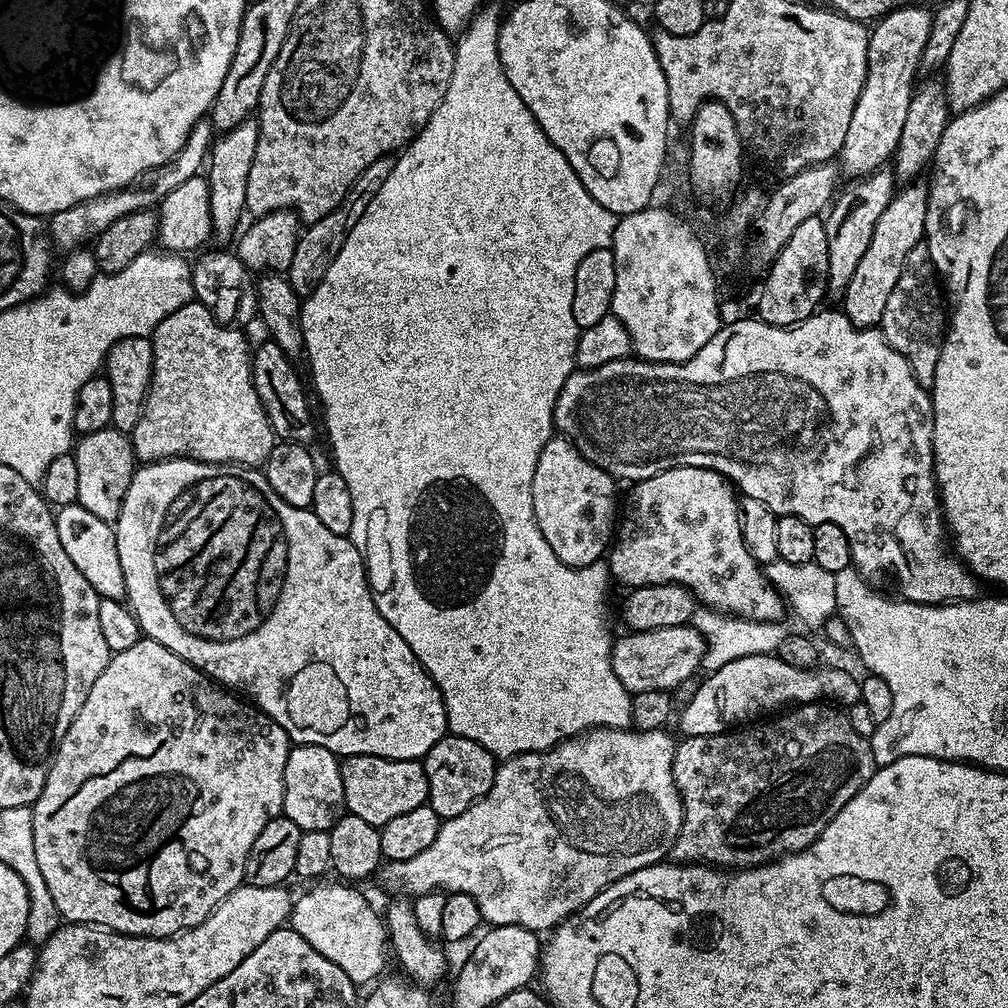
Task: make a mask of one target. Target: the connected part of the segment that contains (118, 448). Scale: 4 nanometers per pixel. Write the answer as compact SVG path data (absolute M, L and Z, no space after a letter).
M111 426L102 430L85 432L75 441L74 455L78 462L76 503L90 510L95 517L114 522L122 510L126 490L138 467L136 451L132 448L131 439Z

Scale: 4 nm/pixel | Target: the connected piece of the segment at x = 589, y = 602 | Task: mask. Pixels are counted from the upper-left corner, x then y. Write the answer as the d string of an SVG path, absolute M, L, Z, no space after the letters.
M481 7L459 39L455 41L454 74L450 74L450 86L446 86L446 94L442 98L442 102L438 102L434 114L430 114L430 118L424 123L424 127L395 157L390 170L390 178L386 178L386 182L382 182L378 194L374 194L374 198L370 198L370 206L366 206L366 214L362 214L362 218L358 218L358 222L354 222L350 234L346 234L346 242L342 242L342 250L338 250L338 254L332 257L322 282L318 282L318 286L309 296L303 297L300 306L300 329L304 339L304 352L306 357L308 356L308 368L312 371L310 388L315 399L317 396L320 399L321 406L324 407L322 428L323 431L324 428L328 431L328 444L332 447L332 460L336 463L333 464L334 470L338 474L342 474L342 478L346 478L346 486L350 486L350 498L354 498L354 522L352 523L350 539L352 545L359 548L364 557L364 569L368 572L368 585L372 591L374 606L378 606L378 614L382 614L382 618L386 618L386 622L390 622L390 626L394 626L394 630L398 630L398 634L402 634L406 646L410 646L410 650L414 650L418 662L422 662L422 666L438 686L448 715L448 732L454 736L470 738L470 742L478 742L478 746L482 746L497 758L507 758L523 752L544 752L548 748L553 748L555 744L562 744L565 740L571 740L574 736L583 736L591 728L631 729L633 693L625 690L622 682L618 682L618 678L612 669L608 620L604 617L604 599L608 596L608 584L610 585L607 563L597 562L585 568L571 568L569 564L563 564L558 558L558 554L554 554L554 550L550 550L550 542L546 542L546 538L542 538L542 530L538 530L538 522L534 518L534 502L532 501L534 470L538 466L538 458L542 454L546 442L551 440L554 435L552 415L554 414L554 406L558 402L558 394L562 390L566 378L570 378L570 374L577 367L576 343L582 329L574 322L574 274L576 267L578 262L582 262L582 258L586 254L590 254L590 250L612 247L618 217L610 210L606 210L606 206L602 206L598 202L594 202L594 198L590 198L586 186L582 186L578 174L574 174L574 166L570 166L570 162L566 162L566 154L562 154L562 150L558 150L558 146L554 146L554 142L550 142L550 138L546 138L542 126L538 126L534 114L530 114L530 110L526 106L526 102L522 102L518 90L514 90L514 86L510 86L510 78L506 78L498 54L498 34L501 23L502 12L500 16L500 12L496 8Z

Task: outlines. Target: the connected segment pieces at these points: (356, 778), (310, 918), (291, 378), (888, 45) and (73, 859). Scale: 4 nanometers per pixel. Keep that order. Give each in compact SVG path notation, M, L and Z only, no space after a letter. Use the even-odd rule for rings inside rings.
M370 754L345 756L340 760L345 809L381 829L390 818L418 810L428 802L428 779L420 760L387 760Z
M348 882L335 883L321 883L309 887L312 889L305 896L297 895L292 905L290 927L302 934L302 938L306 938L306 942L310 942L310 946L314 946L318 954L322 954L322 958L330 958L334 966L342 966L342 970L346 970L346 978L350 978L353 984L371 985L385 971L385 921L381 913L379 916L372 909L371 902L356 889L359 887ZM320 886L321 888L316 888Z
M264 338L252 352L252 381L277 441L289 440L295 444L311 445L316 428L318 432L318 420L312 417L312 408L308 405L309 389L305 381L304 384L300 381L300 372L291 363L295 364L288 353L282 350L282 346L278 346L271 338Z
M916 2L909 3L906 8L896 8L887 12L875 21L868 37L868 65L866 66L866 82L862 86L862 94L858 94L858 102L854 106L854 118L850 118L850 127L846 129L846 142L838 157L838 168L848 178L868 176L871 172L883 169L884 164L893 159L898 146L898 138L902 138L902 125L906 122L906 110L910 110L916 70L921 67L923 52L927 39L930 38L931 11L919 8Z
M142 638L134 642L130 650L115 653L107 663L106 670L98 674L98 682L90 686L82 710L78 710L74 722L70 722L70 730L66 730L66 738L62 738L52 760L46 786L42 786L42 794L38 794L36 803L31 805L34 855L56 911L67 923L94 924L127 936L174 936L198 926L235 888L244 884L244 871L254 838L262 834L266 822L284 811L284 775L290 741L286 730L261 712L255 703L217 684L190 661L183 660L174 650L158 642Z

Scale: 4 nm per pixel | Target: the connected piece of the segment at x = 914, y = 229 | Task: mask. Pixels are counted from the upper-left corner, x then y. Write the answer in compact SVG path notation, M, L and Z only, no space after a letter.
M912 182L901 188L904 189L901 192L899 189L886 210L882 210L882 218L878 218L878 226L874 226L874 238L870 238L870 246L866 254L862 254L850 278L850 286L846 286L844 291L842 311L846 318L850 318L854 328L876 328L879 325L886 310L886 301L894 291L894 282L898 282L910 250L925 239L928 189L920 182Z

